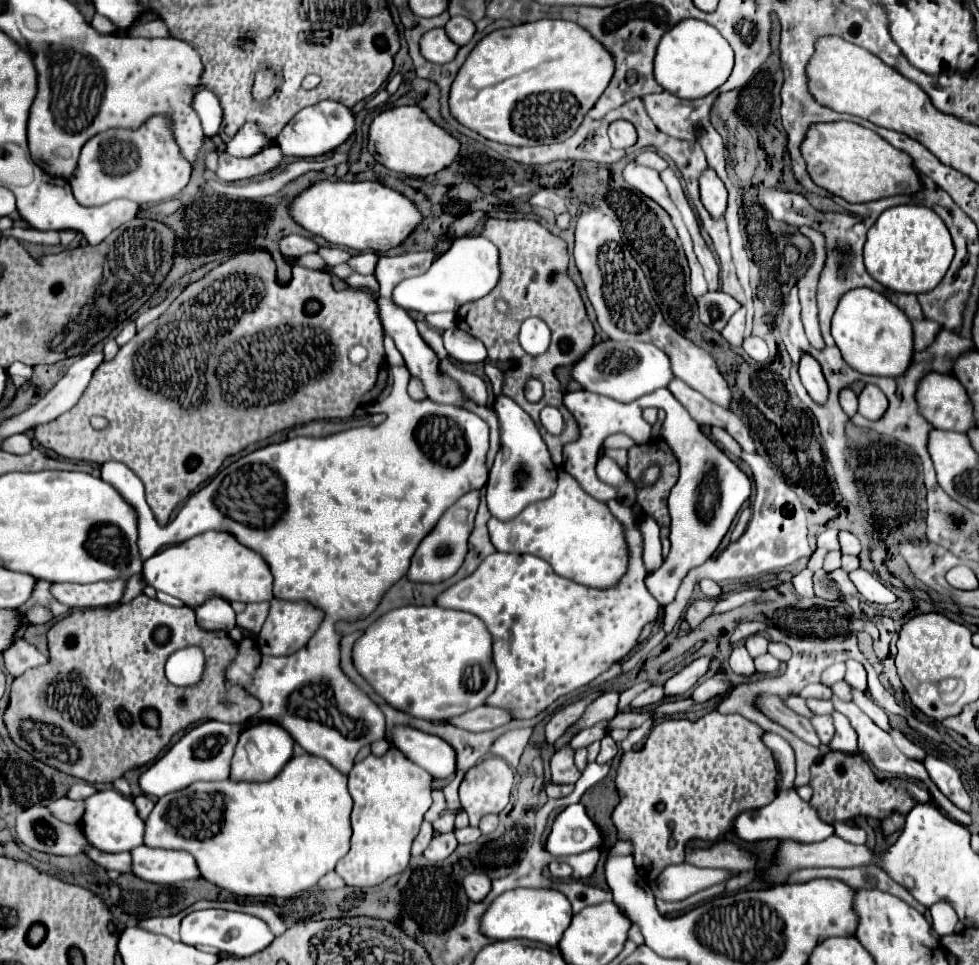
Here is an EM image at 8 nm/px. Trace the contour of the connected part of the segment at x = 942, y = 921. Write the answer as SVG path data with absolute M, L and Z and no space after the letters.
M937 902L931 906L932 928L943 937L954 933L955 926L959 922L955 910L947 902Z

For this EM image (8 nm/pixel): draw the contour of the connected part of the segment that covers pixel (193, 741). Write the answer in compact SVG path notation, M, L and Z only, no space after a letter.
M203 722L191 728L163 758L155 760L149 766L149 770L141 774L139 788L147 796L161 798L165 794L183 790L197 780L211 782L211 780L229 778L229 764L231 764L233 750L241 730L243 730L241 724L223 724L223 722Z

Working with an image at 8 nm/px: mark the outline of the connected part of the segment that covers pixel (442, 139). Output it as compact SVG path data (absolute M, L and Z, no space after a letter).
M395 106L377 114L369 126L369 146L375 146L375 158L379 164L415 178L437 174L459 154L459 142L441 126L431 122L417 106Z

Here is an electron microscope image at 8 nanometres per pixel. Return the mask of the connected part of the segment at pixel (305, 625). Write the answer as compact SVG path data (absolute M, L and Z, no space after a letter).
M271 600L269 616L257 636L257 646L263 654L273 654L273 656L289 656L301 650L311 636L319 630L321 622L325 618L325 612L309 602L287 602L287 600Z

